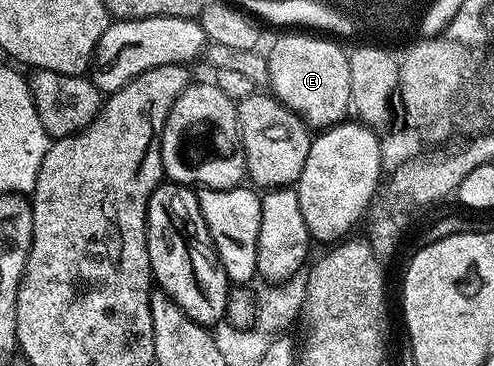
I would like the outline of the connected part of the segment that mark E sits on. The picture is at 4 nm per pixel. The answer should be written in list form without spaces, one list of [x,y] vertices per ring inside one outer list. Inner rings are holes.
[[[307,31],[284,33],[287,34],[277,38],[271,50],[265,53],[271,79],[270,92],[302,117],[308,126],[338,125],[352,108],[348,50],[335,41],[326,41],[323,35],[312,35]]]

